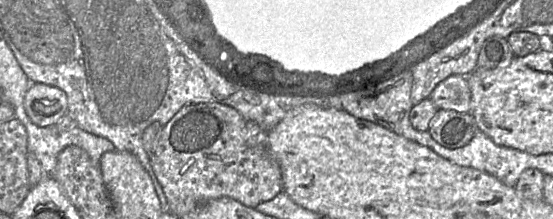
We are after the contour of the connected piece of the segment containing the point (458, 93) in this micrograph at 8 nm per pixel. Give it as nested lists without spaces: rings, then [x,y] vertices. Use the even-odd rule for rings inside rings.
[[[466,76],[446,78],[436,86],[429,99],[438,110],[471,113],[471,91]]]

